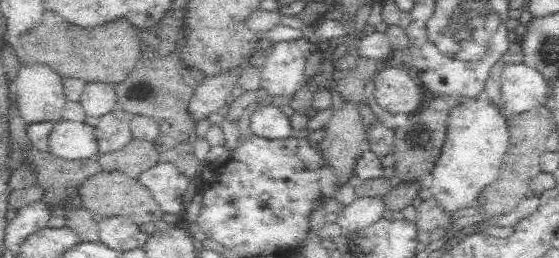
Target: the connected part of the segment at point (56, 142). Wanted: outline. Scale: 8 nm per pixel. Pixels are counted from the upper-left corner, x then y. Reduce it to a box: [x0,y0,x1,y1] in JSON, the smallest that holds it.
[48,120,97,161]

